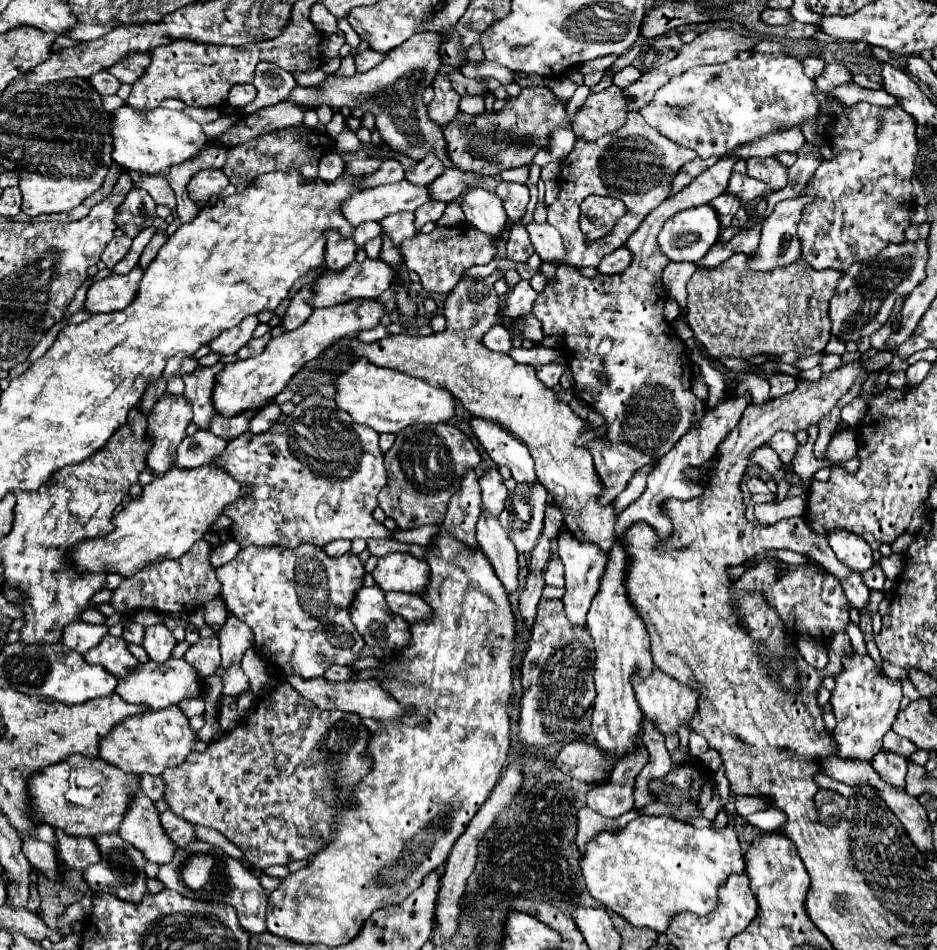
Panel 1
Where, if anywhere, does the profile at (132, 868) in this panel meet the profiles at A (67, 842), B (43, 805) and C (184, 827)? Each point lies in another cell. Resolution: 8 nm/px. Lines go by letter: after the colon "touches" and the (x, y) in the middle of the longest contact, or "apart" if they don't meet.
A: touches (98, 852)
B: touches (105, 833)
C: apart

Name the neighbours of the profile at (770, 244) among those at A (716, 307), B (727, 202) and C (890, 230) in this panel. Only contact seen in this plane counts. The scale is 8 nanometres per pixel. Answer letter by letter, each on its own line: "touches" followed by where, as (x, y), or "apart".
A: touches (769, 270)
B: apart
C: touches (800, 219)

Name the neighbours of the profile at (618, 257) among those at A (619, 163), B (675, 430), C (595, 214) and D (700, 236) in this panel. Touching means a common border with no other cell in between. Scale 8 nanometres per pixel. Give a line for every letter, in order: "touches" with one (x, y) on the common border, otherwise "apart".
A: touches (607, 255)
B: touches (624, 269)
C: apart
D: apart

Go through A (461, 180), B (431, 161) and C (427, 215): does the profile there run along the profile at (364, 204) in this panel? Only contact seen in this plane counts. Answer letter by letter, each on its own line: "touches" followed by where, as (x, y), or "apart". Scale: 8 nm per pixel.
A: touches (429, 194)
B: touches (414, 183)
C: touches (422, 204)

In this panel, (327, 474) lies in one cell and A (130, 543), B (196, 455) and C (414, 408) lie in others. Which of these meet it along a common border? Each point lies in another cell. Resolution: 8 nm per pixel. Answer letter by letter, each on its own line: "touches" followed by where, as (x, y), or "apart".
A: touches (237, 481)
B: touches (221, 452)
C: touches (352, 419)

